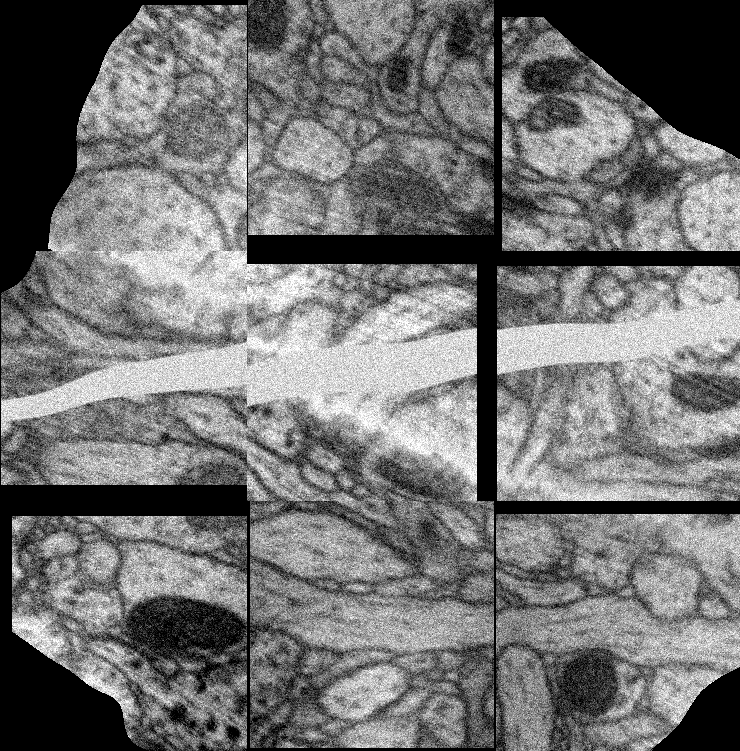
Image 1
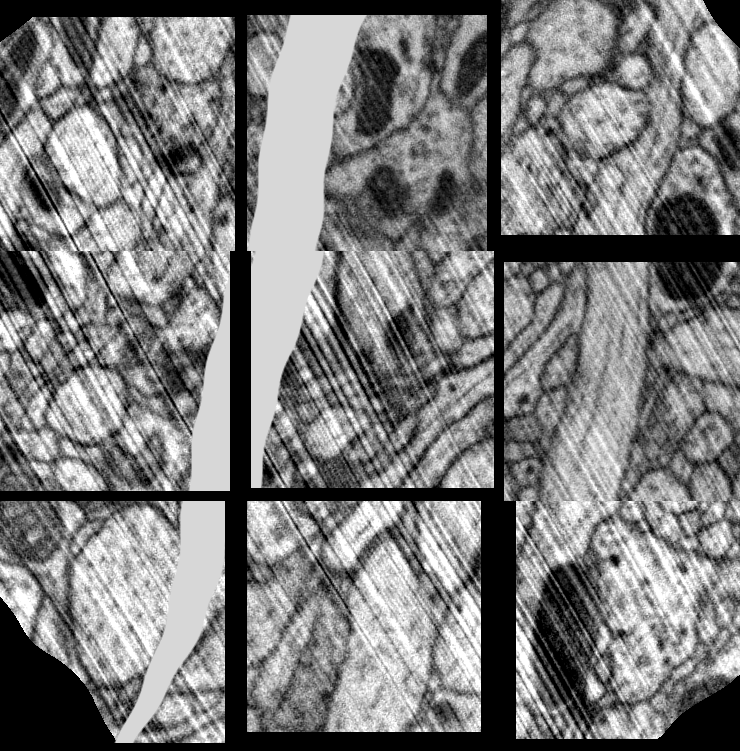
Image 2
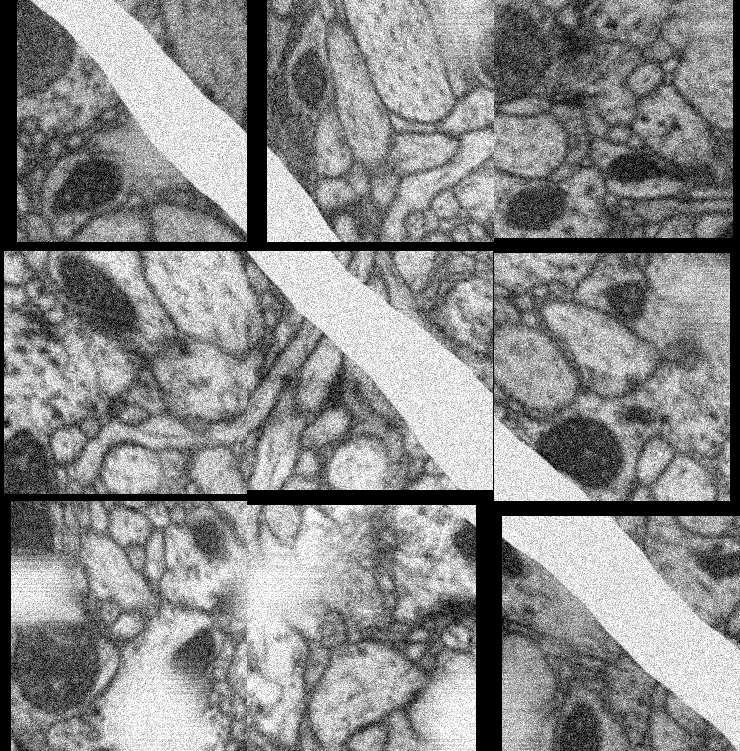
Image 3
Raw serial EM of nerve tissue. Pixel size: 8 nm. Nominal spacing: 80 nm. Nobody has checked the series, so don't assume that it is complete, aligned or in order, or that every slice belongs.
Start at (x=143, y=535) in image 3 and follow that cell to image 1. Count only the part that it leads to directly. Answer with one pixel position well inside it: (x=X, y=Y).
(x=377, y=742)

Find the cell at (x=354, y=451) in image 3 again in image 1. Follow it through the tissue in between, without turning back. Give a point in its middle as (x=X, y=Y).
(x=530, y=545)

